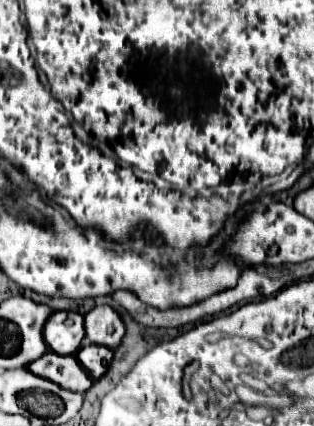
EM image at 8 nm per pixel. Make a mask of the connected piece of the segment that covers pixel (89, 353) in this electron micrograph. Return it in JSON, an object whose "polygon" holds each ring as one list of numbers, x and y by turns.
{"polygon":[[83,345,75,353,75,357,87,369,91,379,99,379,107,371,111,357,113,357,113,351,107,347,99,347,99,345]]}

